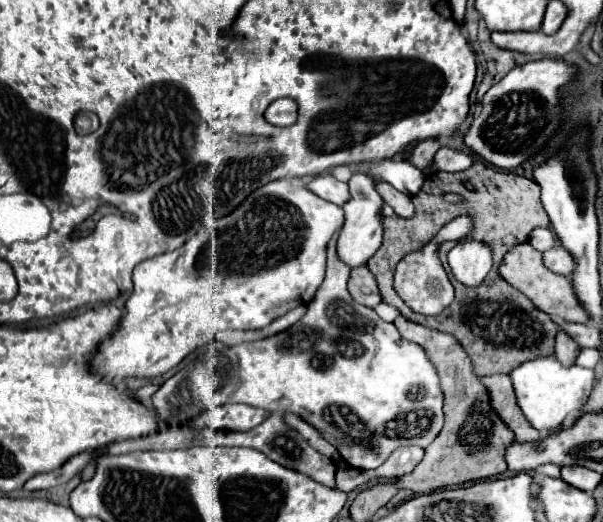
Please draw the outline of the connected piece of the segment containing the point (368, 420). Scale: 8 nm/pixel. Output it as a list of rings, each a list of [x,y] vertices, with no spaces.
[[[337,235],[329,241],[327,275],[319,287],[319,293],[309,303],[307,315],[279,335],[227,349],[225,355],[231,361],[233,377],[225,387],[213,391],[213,385],[209,383],[207,393],[201,393],[195,381],[187,381],[185,369],[175,373],[153,395],[153,409],[157,409],[161,421],[169,425],[183,425],[197,417],[197,413],[223,403],[247,403],[267,409],[273,415],[283,415],[285,411],[299,415],[307,413],[307,421],[313,421],[319,433],[331,445],[335,445],[341,457],[355,469],[377,469],[397,447],[417,445],[425,449],[431,445],[445,421],[443,391],[439,385],[437,369],[421,345],[403,339],[393,323],[383,321],[371,307],[359,305],[351,299],[347,291],[351,269],[337,257],[335,241]]]

